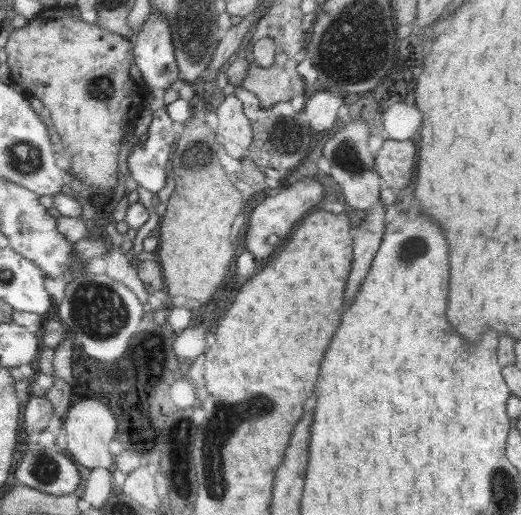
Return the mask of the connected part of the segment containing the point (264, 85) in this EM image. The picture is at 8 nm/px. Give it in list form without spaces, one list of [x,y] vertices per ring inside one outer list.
[[[249,46],[248,71],[241,86],[252,92],[267,109],[272,104],[287,102],[293,95],[304,94],[304,79],[296,70],[293,56],[304,46],[277,46],[277,58],[269,68],[263,68],[253,61]]]

